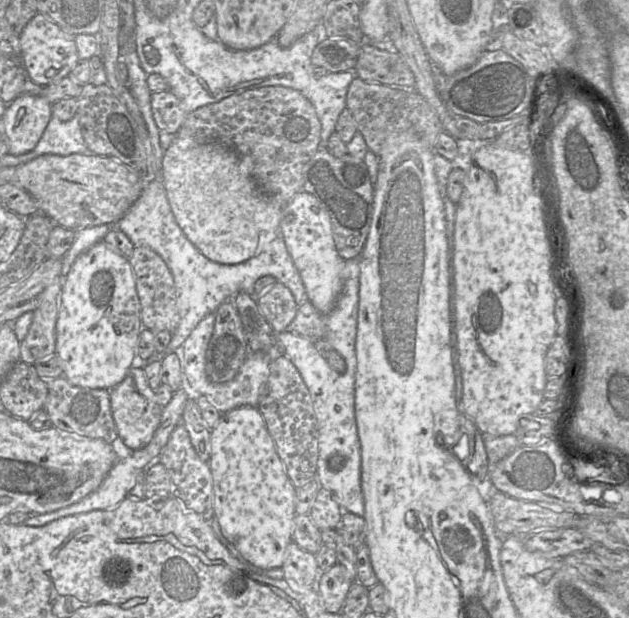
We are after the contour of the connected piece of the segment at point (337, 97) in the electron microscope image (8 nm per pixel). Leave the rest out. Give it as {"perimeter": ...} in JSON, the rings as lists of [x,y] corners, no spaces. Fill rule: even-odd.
{"perimeter":[[[354,71],[327,72],[313,80],[279,80],[265,78],[255,84],[284,86],[299,91],[314,106],[321,123],[321,145],[326,146],[329,137],[336,131],[336,123],[346,108],[346,96],[350,83],[355,78]]]}

